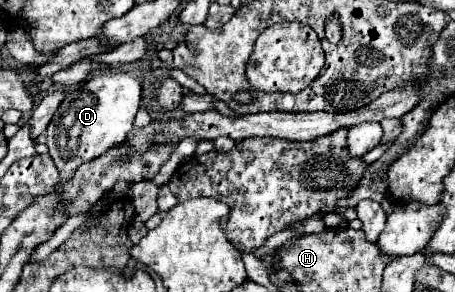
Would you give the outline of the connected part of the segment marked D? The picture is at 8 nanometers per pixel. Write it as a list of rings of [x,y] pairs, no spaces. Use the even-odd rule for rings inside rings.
[[[105,68],[67,90],[65,100],[59,104],[55,118],[49,122],[45,136],[49,154],[61,170],[63,178],[71,178],[79,164],[97,158],[111,146],[117,146],[133,130],[135,114],[141,106],[141,82],[119,68]]]

